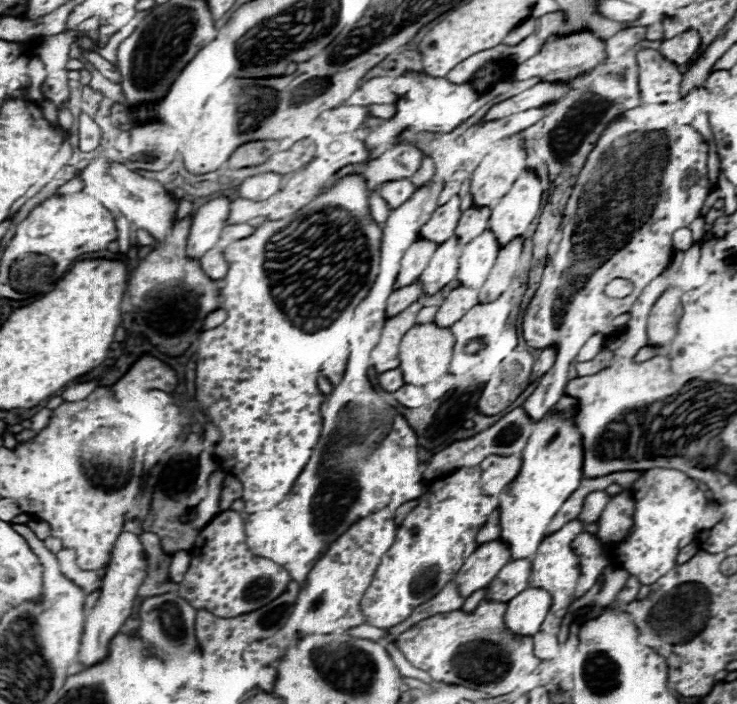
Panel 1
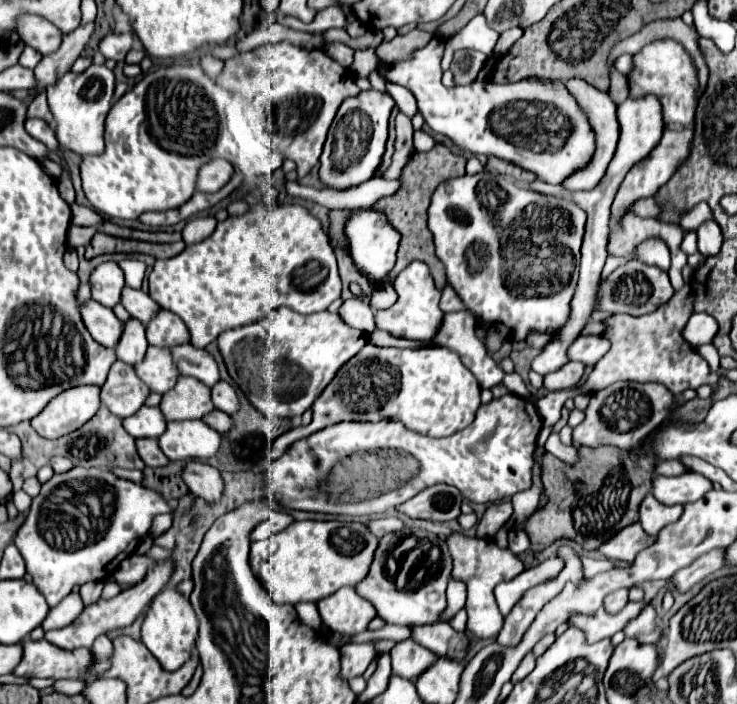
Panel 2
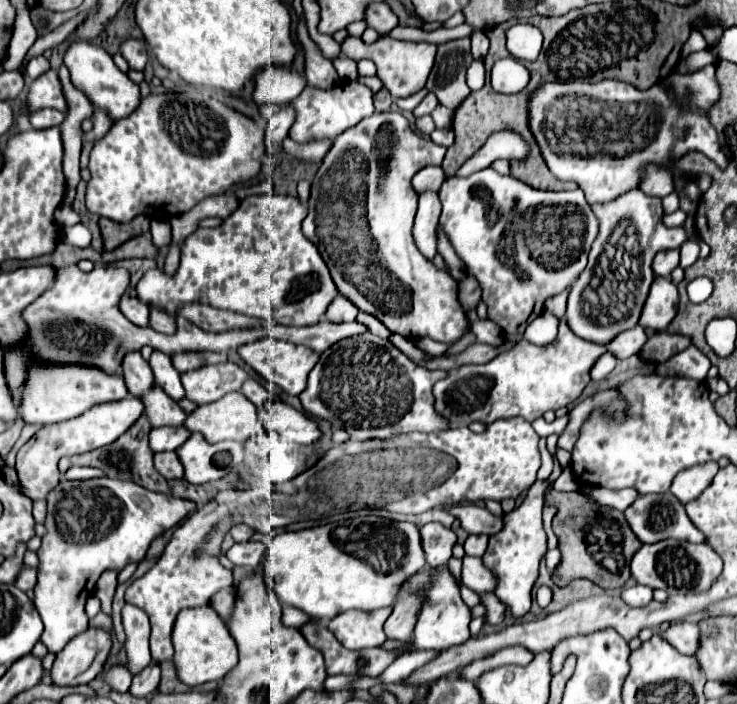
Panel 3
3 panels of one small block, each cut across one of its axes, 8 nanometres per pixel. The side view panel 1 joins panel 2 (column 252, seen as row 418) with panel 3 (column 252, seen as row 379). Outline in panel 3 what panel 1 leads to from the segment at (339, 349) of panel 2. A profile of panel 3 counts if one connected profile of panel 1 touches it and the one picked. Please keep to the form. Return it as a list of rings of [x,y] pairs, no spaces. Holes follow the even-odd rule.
[[[262,338],[262,340],[256,340],[252,344],[244,344],[238,348],[238,354],[248,366],[252,366],[268,382],[280,386],[290,396],[298,396],[306,388],[308,372],[318,362],[318,354],[314,350],[308,350],[306,346],[296,346],[292,342],[274,340],[274,338]]]

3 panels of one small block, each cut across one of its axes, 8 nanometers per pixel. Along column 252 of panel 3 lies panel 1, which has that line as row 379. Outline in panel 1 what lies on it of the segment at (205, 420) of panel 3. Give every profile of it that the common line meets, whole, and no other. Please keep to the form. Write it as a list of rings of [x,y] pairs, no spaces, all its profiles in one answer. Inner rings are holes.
[[[434,322],[414,324],[406,332],[406,338],[402,338],[402,346],[400,346],[400,368],[404,372],[404,382],[424,386],[432,380],[438,380],[442,374],[446,374],[452,360],[454,344],[456,344],[454,336],[450,334],[448,328],[440,328]]]

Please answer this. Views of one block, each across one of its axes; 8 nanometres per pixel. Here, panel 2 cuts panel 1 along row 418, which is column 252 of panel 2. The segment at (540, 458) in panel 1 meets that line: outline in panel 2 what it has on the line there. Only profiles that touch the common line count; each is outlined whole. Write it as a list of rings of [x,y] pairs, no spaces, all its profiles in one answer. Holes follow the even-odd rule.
[[[304,520],[292,522],[286,530],[266,540],[252,542],[250,568],[274,602],[318,602],[342,586],[358,584],[368,574],[376,548],[378,538],[362,522]]]

